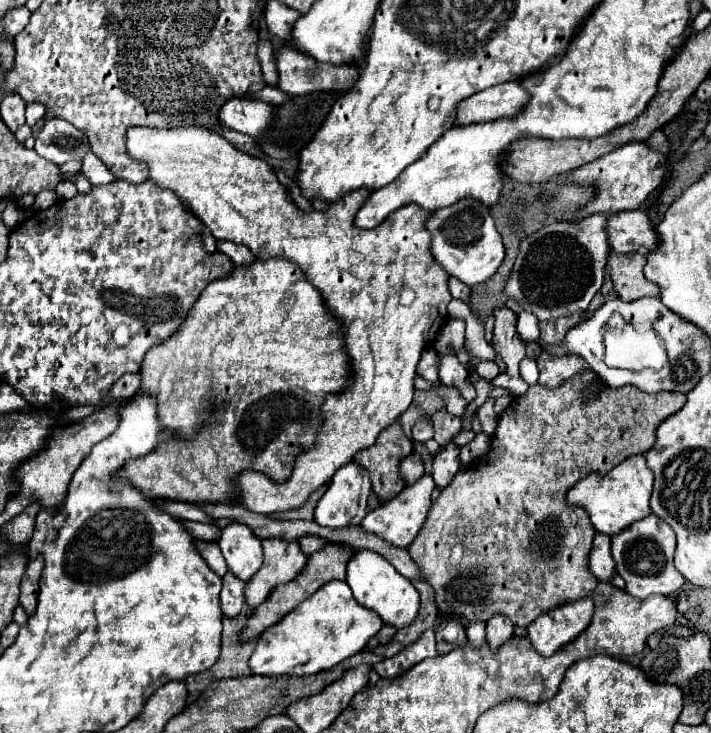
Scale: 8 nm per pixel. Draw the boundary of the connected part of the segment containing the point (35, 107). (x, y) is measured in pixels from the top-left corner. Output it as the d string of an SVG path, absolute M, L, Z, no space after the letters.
M38 101L28 103L28 105L26 105L26 123L28 123L30 127L34 127L34 125L44 117L44 113L46 113L46 107L44 107L42 103L38 103Z

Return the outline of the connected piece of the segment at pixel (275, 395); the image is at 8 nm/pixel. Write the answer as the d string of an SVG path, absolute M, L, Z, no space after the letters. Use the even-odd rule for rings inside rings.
M256 259L250 265L236 265L232 275L206 287L204 295L188 311L184 327L168 343L152 347L142 363L140 393L150 393L158 399L158 417L162 423L180 419L178 429L188 439L172 439L146 457L130 459L118 477L122 481L128 479L144 495L194 505L236 503L236 479L242 471L260 471L276 483L284 483L292 475L292 461L300 453L298 447L312 447L316 441L324 395L346 389L352 373L340 321L328 315L320 291L304 279L296 263ZM200 421L206 423L202 431L196 427Z

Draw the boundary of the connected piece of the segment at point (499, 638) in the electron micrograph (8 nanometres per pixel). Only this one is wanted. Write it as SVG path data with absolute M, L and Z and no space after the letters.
M494 615L486 625L486 643L490 651L498 651L504 643L508 643L512 633L514 633L512 621L508 621L508 617L504 615Z

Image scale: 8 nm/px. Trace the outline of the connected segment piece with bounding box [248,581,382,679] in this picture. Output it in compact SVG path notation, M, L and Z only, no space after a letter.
M330 581L260 635L248 667L252 675L264 675L270 679L328 671L346 657L360 653L380 627L382 621L378 615L356 603L346 581Z

